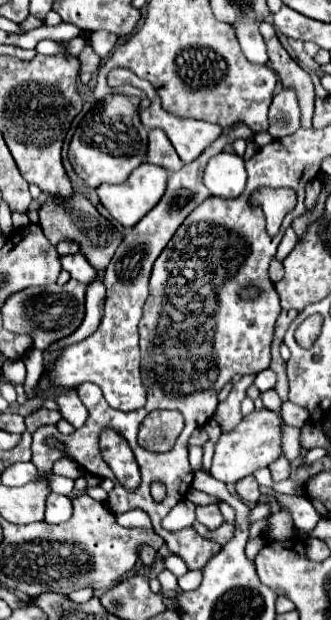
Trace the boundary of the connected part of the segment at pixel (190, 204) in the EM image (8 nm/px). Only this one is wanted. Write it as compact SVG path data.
M236 125L232 133L224 133L212 147L208 147L196 161L184 165L180 171L172 173L168 179L168 189L160 203L140 221L136 223L128 235L122 239L120 247L116 249L110 265L106 267L106 309L102 323L98 329L80 343L60 349L52 361L46 365L44 375L40 377L38 385L42 393L62 393L78 387L80 383L96 383L104 399L112 409L118 411L136 411L146 405L146 389L140 379L140 349L138 349L138 323L142 317L142 305L148 297L148 277L152 265L160 251L170 241L170 235L180 227L180 223L196 209L204 199L210 197L210 191L202 183L202 173L212 155L224 151L236 139L250 139L254 133L246 125Z

